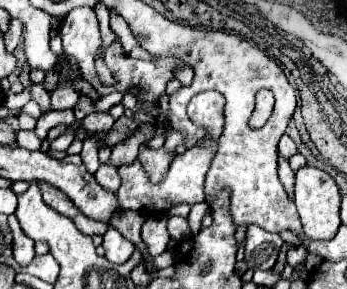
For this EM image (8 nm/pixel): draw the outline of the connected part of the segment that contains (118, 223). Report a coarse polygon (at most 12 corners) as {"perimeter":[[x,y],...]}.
{"perimeter":[[121,209],[109,219],[123,237],[143,251],[145,267],[155,271],[141,245],[146,218],[139,211]]}

